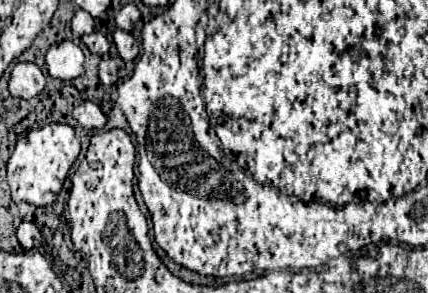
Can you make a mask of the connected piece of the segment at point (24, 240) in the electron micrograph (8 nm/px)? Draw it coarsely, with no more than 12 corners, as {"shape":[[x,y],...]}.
{"shape":[[20,222],[18,242],[24,250],[42,246],[34,222]]}

